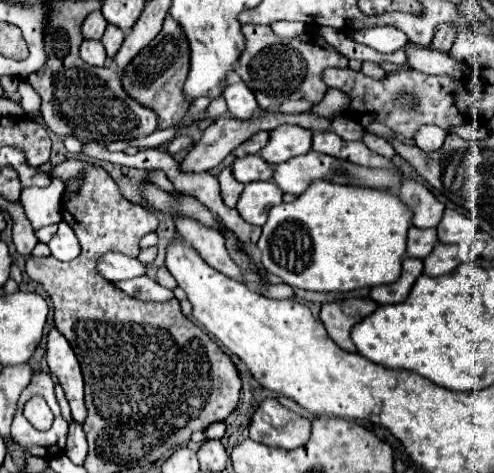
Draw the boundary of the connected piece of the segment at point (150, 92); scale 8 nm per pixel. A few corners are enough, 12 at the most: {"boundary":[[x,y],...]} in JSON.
{"boundary":[[168,15],[158,37],[122,71],[128,95],[184,119],[190,47]]}

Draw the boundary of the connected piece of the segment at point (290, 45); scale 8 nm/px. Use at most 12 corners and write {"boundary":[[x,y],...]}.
{"boundary":[[244,25],[234,71],[262,109],[320,103],[348,59],[318,35]]}

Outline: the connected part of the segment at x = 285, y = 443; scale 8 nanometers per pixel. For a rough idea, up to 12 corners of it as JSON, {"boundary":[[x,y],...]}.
{"boundary":[[264,399],[250,421],[250,439],[296,449],[312,425]]}

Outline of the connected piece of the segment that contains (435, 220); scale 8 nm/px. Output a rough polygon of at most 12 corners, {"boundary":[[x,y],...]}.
{"boundary":[[404,179],[398,197],[412,225],[436,227],[444,205],[422,183]]}

